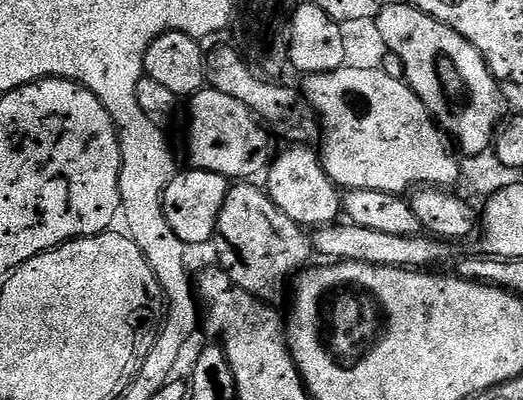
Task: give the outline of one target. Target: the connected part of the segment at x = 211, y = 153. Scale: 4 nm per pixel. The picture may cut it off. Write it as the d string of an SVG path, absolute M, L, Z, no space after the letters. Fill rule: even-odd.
M206 86L195 92L190 104L190 152L197 171L220 173L226 179L246 182L267 169L272 160L269 133L256 124L250 108L228 94L215 92Z

